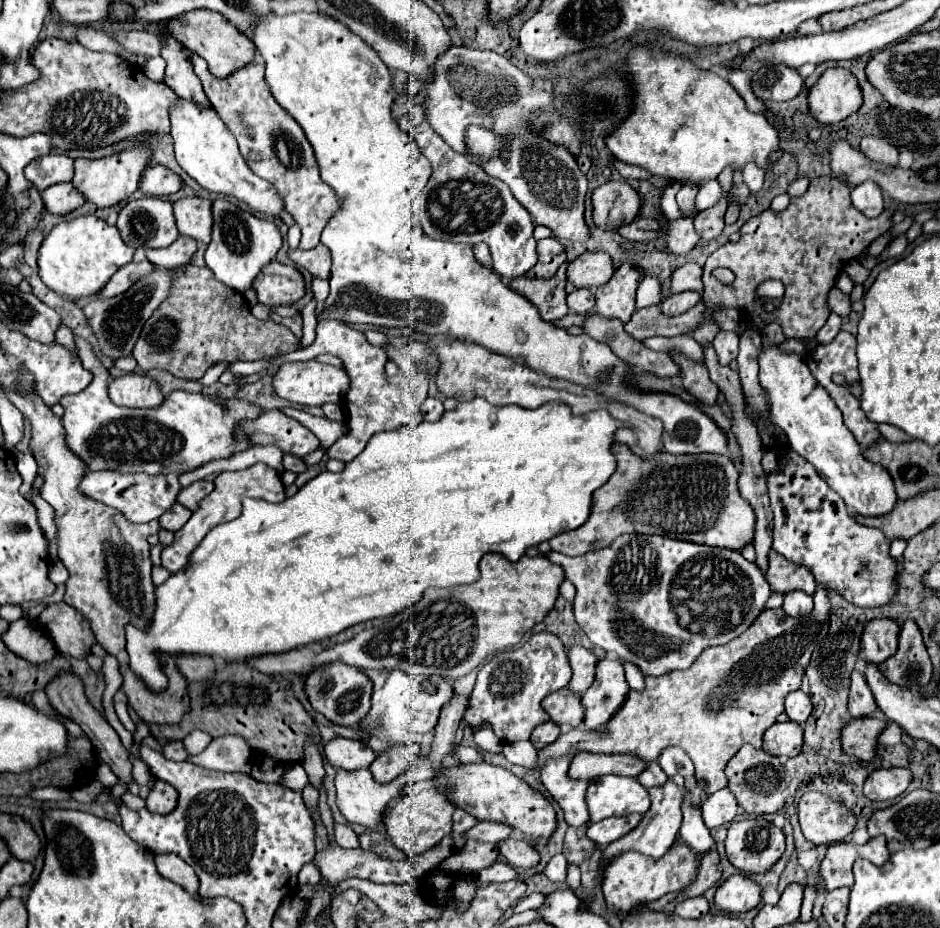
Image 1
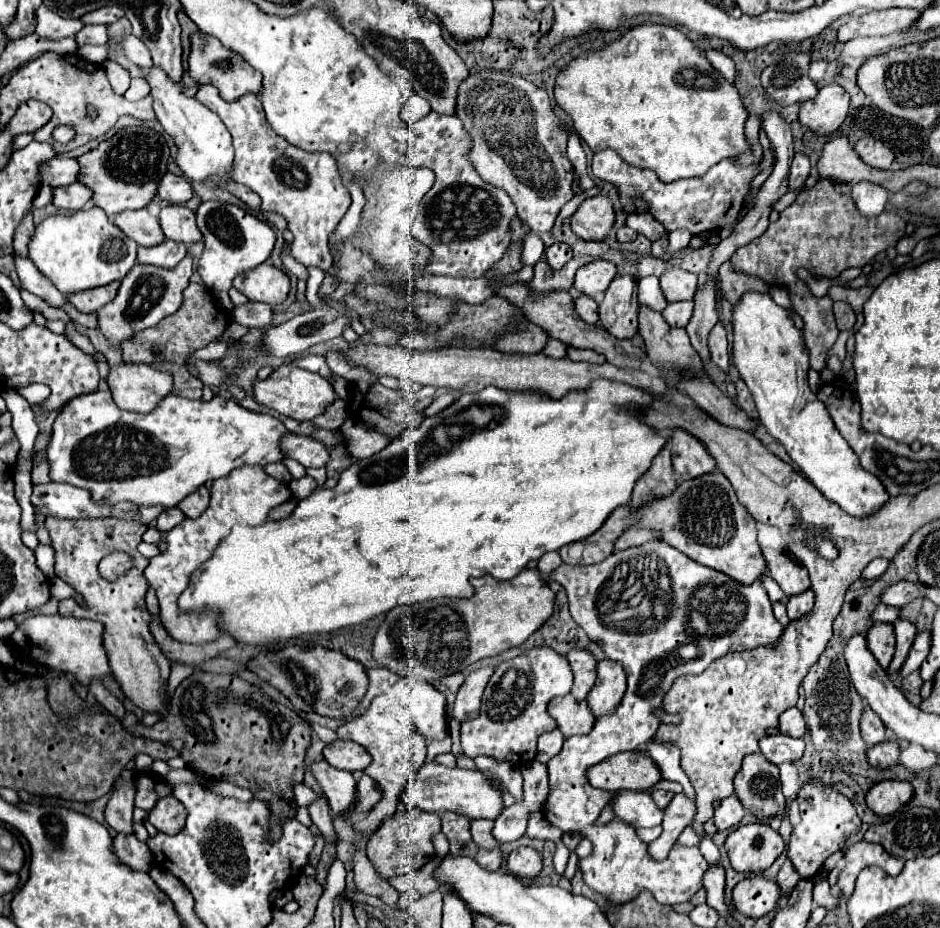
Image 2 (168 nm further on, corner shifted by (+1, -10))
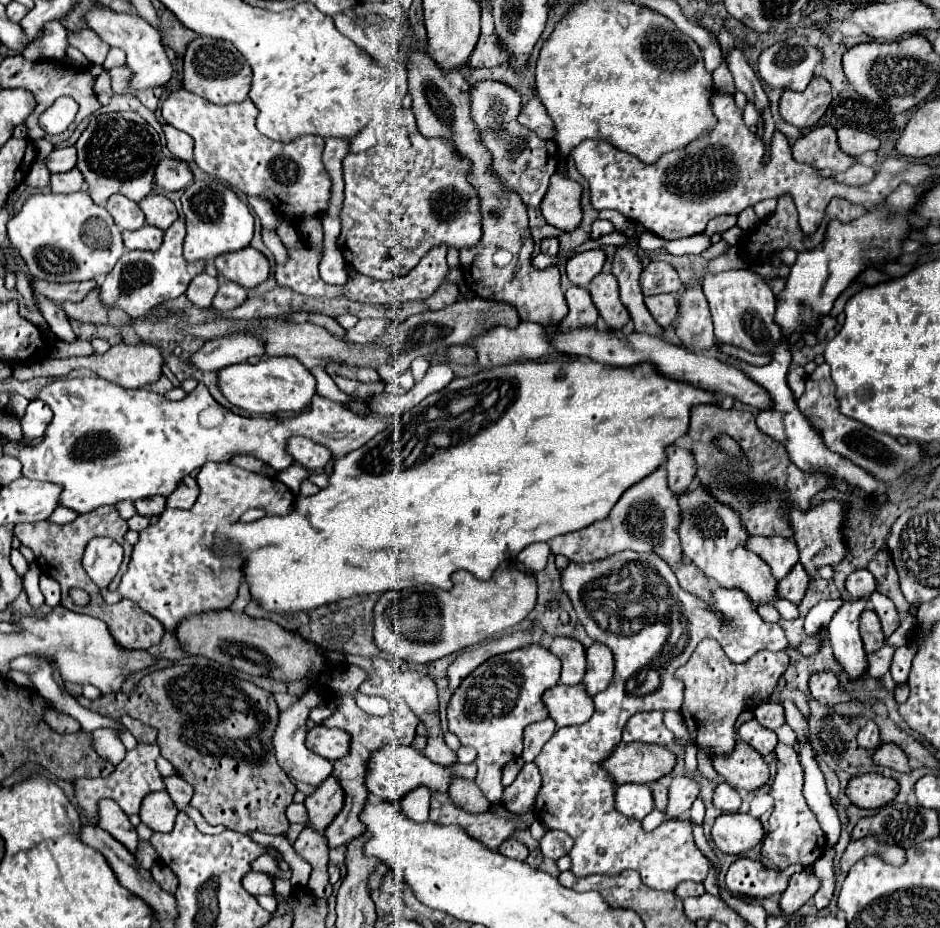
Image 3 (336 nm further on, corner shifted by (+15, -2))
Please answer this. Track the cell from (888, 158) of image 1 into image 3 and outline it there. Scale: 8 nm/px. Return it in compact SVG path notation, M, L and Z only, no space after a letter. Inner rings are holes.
M841 127L837 131L837 141L839 141L841 151L845 151L851 157L859 157L869 149L879 149L879 139L877 137L873 137L865 131L853 129L853 127Z

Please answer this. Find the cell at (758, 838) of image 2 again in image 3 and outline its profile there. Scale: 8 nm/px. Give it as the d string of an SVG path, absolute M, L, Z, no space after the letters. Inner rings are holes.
M723 813L715 819L711 837L721 853L743 855L763 839L761 821L749 813Z

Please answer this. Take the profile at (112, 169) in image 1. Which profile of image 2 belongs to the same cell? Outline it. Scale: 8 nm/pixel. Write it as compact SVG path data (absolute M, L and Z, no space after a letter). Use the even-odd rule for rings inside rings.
M147 125L121 129L113 139L81 155L77 181L93 191L93 203L109 217L127 209L143 209L155 197L161 177L167 173L169 145L163 135Z

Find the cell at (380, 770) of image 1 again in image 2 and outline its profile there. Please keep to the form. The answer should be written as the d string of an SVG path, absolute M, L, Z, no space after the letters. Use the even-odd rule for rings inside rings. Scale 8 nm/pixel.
M365 773L357 781L357 791L359 791L359 799L357 799L355 811L351 811L351 813L371 811L375 807L375 803L381 801L381 791L373 785L373 779L369 775L365 775Z

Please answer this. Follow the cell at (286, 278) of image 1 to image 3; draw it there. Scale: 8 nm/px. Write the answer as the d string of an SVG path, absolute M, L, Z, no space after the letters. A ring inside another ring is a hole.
M245 247L243 251L223 253L213 259L219 275L225 279L239 283L247 289L263 283L269 277L269 261L263 253L259 253L253 247Z

